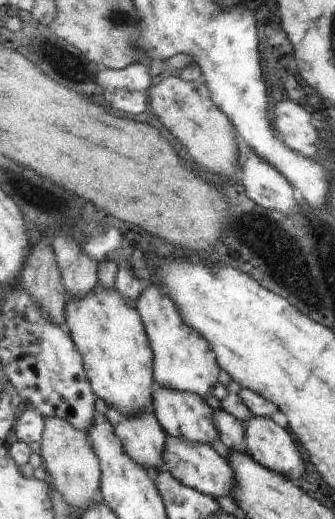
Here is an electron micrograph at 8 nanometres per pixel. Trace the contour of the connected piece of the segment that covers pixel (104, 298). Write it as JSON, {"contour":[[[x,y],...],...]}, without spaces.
{"contour":[[[100,284],[97,289],[84,296],[74,298],[71,296],[66,306],[66,320],[70,327],[70,336],[77,344],[78,350],[85,361],[90,384],[94,392],[105,404],[114,406],[122,414],[138,414],[138,412],[154,412],[154,351],[150,344],[149,335],[146,334],[145,323],[134,303],[128,302],[126,296],[122,296],[117,288],[104,289]]]}

